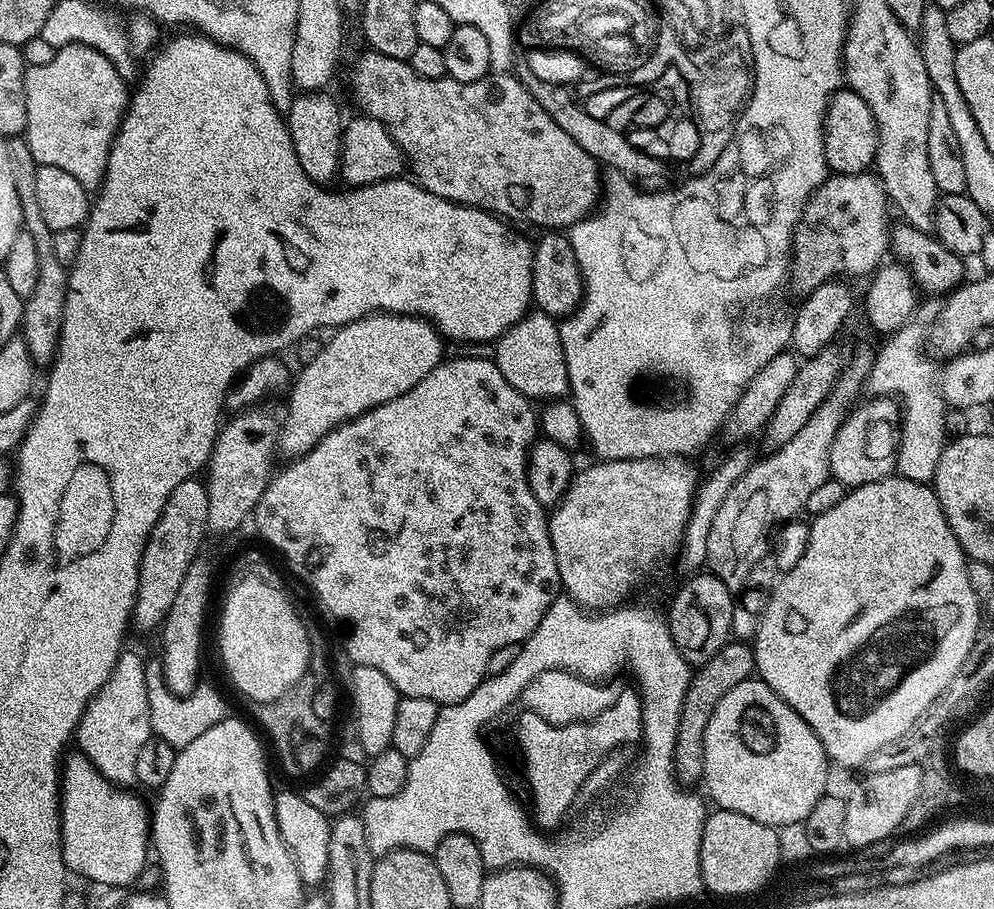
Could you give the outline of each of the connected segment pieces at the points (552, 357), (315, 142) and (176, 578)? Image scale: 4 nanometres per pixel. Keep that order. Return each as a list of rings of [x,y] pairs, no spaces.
[[[539,310],[529,311],[513,328],[501,334],[494,348],[494,359],[498,370],[502,370],[502,378],[529,400],[551,402],[569,395],[566,354],[562,350],[560,325],[553,317]]]
[[[301,91],[293,99],[290,110],[286,114],[288,133],[294,142],[294,154],[298,154],[298,162],[302,170],[315,184],[331,185],[337,179],[340,170],[340,141],[344,139],[344,124],[340,120],[340,108],[327,91]]]
[[[193,478],[182,482],[182,486],[174,486],[174,494],[170,494],[144,547],[144,557],[140,563],[140,585],[132,611],[132,624],[135,627],[148,632],[151,628],[159,629],[163,625],[170,606],[174,606],[178,586],[182,586],[182,578],[186,578],[186,570],[190,570],[193,560],[201,555],[200,543],[206,537],[209,514],[208,486],[203,479]]]

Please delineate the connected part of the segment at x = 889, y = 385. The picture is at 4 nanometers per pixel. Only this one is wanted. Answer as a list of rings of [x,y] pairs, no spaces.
[[[913,318],[901,326],[897,332],[887,337],[881,352],[875,353],[872,361],[872,373],[868,375],[866,388],[873,397],[891,396],[898,398],[902,405],[902,423],[900,426],[900,453],[896,455],[896,466],[899,475],[908,480],[928,482],[936,475],[938,458],[942,458],[942,450],[946,443],[944,436],[944,412],[946,405],[938,387],[938,368],[933,357],[926,351],[926,324],[919,318]]]

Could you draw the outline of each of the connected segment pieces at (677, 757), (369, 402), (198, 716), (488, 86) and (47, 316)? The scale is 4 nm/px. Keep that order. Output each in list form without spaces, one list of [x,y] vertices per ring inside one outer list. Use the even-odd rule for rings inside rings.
[[[729,642],[714,654],[707,662],[695,669],[690,686],[686,690],[686,698],[682,702],[682,718],[678,718],[678,738],[674,746],[674,770],[676,779],[681,785],[692,786],[704,774],[704,743],[706,742],[706,726],[710,726],[710,718],[714,714],[714,706],[722,702],[722,697],[730,694],[738,682],[749,679],[756,666],[756,653],[748,642]]]
[[[374,312],[371,316],[364,316],[361,320],[355,320],[349,324],[345,324],[331,333],[332,337],[326,340],[326,343],[321,347],[318,358],[314,358],[314,362],[303,365],[299,370],[300,373],[295,373],[294,379],[290,384],[288,396],[288,413],[282,416],[280,425],[280,438],[278,448],[281,453],[284,452],[288,458],[305,456],[314,446],[318,446],[318,442],[322,442],[322,438],[326,438],[326,434],[334,431],[339,424],[345,424],[348,420],[358,418],[363,412],[369,412],[372,408],[382,406],[386,402],[390,402],[394,398],[398,398],[402,394],[406,394],[406,390],[410,390],[414,386],[418,386],[418,382],[422,382],[422,378],[426,378],[426,374],[430,374],[430,370],[434,370],[440,364],[440,361],[445,359],[444,352],[445,341],[442,339],[439,332],[436,330],[436,325],[431,320],[424,319],[423,316],[398,316],[390,312]]]
[[[149,657],[145,661],[147,702],[150,705],[150,722],[153,735],[179,750],[194,742],[199,735],[206,733],[218,722],[227,719],[228,704],[214,688],[199,683],[197,688],[186,696],[176,696],[165,686],[163,661]]]
[[[364,50],[364,53],[356,60],[356,65],[352,68],[352,96],[356,99],[356,104],[361,113],[370,118],[378,118],[382,126],[398,142],[398,146],[404,152],[405,161],[410,165],[411,175],[417,184],[420,184],[430,194],[438,194],[438,198],[452,200],[456,204],[466,204],[469,208],[483,208],[485,212],[491,212],[494,216],[499,216],[508,222],[520,224],[537,224],[540,230],[568,230],[572,225],[578,223],[581,219],[588,216],[601,203],[602,200],[602,168],[601,165],[542,106],[538,106],[536,99],[526,90],[526,86],[515,75],[496,76],[489,74],[483,76],[478,82],[458,82],[451,80],[449,76],[443,76],[435,80],[434,78],[422,78],[407,60],[398,58],[386,58],[386,54],[378,54],[371,50]]]
[[[9,139],[8,149],[14,166],[14,187],[18,190],[18,198],[22,206],[23,231],[28,232],[30,238],[34,238],[34,247],[38,250],[38,282],[34,286],[34,294],[30,294],[24,300],[22,335],[30,350],[33,365],[48,366],[55,360],[56,347],[60,344],[64,303],[68,293],[69,269],[62,262],[58,262],[58,258],[54,254],[54,232],[50,230],[50,226],[46,226],[46,222],[42,218],[42,209],[38,207],[36,179],[34,178],[38,165],[34,154],[30,154],[27,139]]]

